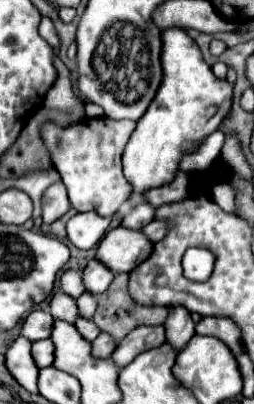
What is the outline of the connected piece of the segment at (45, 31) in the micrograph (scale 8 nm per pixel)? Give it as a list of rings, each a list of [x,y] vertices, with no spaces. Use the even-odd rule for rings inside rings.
[[[42,16],[42,20],[40,20],[40,36],[42,36],[52,48],[58,48],[58,46],[60,46],[60,40],[58,40],[58,36],[56,36],[54,24],[52,24],[52,20],[50,20],[48,16]]]

